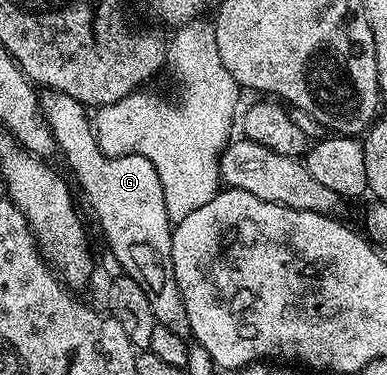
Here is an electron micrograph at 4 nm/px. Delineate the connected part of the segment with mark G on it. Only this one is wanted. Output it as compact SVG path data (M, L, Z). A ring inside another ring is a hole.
M44 89L39 96L41 102L41 115L44 117L45 121L48 122L49 129L52 131L52 136L56 138L56 144L60 155L65 156L65 160L71 171L74 172L75 178L78 184L83 188L83 192L86 198L91 202L93 206L93 210L97 216L97 220L99 222L99 226L101 228L101 232L114 256L117 260L118 264L121 266L120 271L127 275L135 282L141 286L145 295L147 295L147 299L149 300L149 304L151 306L151 311L154 314L154 318L156 323L159 323L165 327L167 330L174 331L175 334L179 335L179 337L183 337L185 339L190 339L192 337L192 332L190 330L190 323L187 317L187 308L183 306L183 294L180 293L179 282L176 281L175 275L175 266L172 261L172 251L171 251L171 242L173 241L173 224L167 214L166 203L163 199L163 188L162 182L159 181L159 174L155 171L155 166L152 165L150 161L147 160L143 155L121 155L121 156L105 156L101 153L101 147L97 144L96 132L93 130L92 119L87 116L89 114L86 105L78 102L77 99L71 98L70 95L63 94L59 91L53 91L51 89Z

